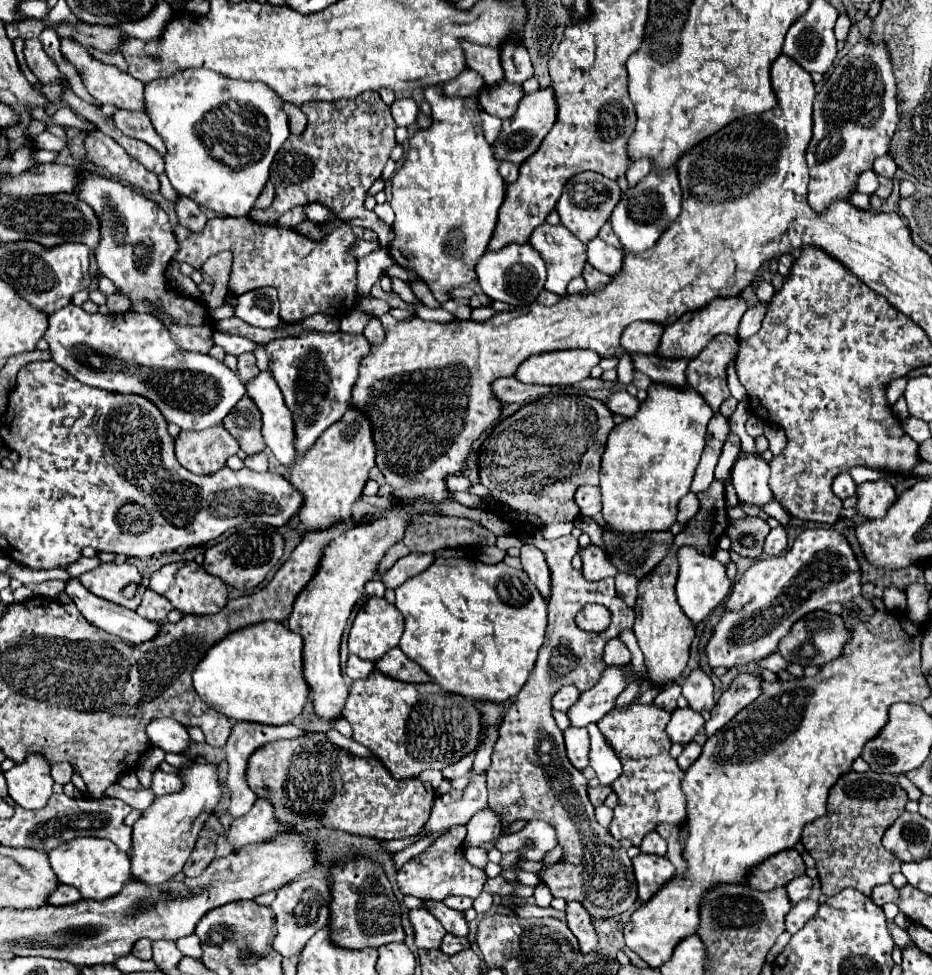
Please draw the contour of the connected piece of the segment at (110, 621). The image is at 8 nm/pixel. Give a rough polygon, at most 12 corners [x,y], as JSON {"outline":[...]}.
{"outline":[[77,578],[65,594],[97,628],[129,644],[159,634],[159,624],[99,600]]}

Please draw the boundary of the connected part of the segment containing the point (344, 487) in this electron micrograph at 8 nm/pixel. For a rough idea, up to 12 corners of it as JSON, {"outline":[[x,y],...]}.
{"outline":[[351,408],[289,482],[305,532],[351,518],[375,466],[369,420]]}

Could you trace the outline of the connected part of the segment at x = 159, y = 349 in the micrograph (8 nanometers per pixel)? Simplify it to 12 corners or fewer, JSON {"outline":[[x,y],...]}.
{"outline":[[149,314],[49,316],[53,362],[141,394],[181,430],[219,426],[245,396],[209,354]]}

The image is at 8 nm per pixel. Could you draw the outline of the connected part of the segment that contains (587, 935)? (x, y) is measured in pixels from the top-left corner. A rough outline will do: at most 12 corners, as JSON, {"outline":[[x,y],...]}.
{"outline":[[567,902],[567,926],[581,952],[595,950],[593,920],[579,902]]}

